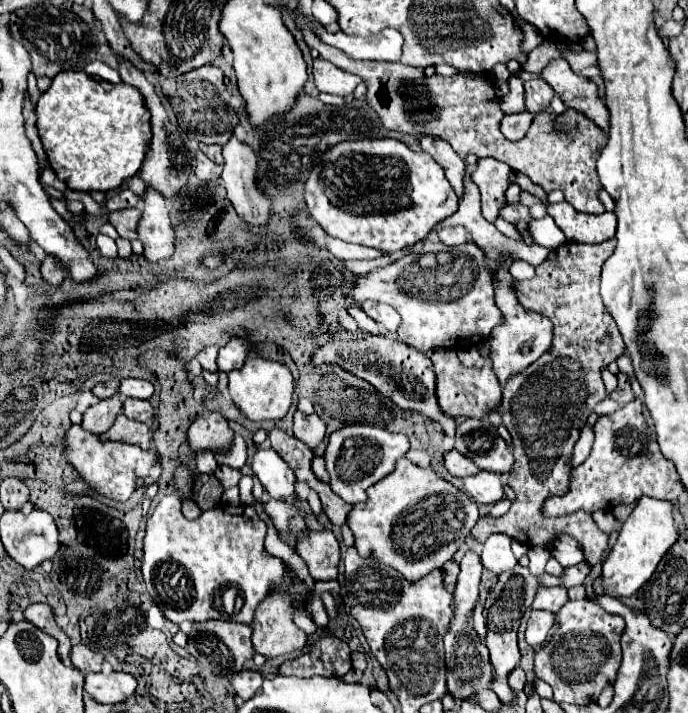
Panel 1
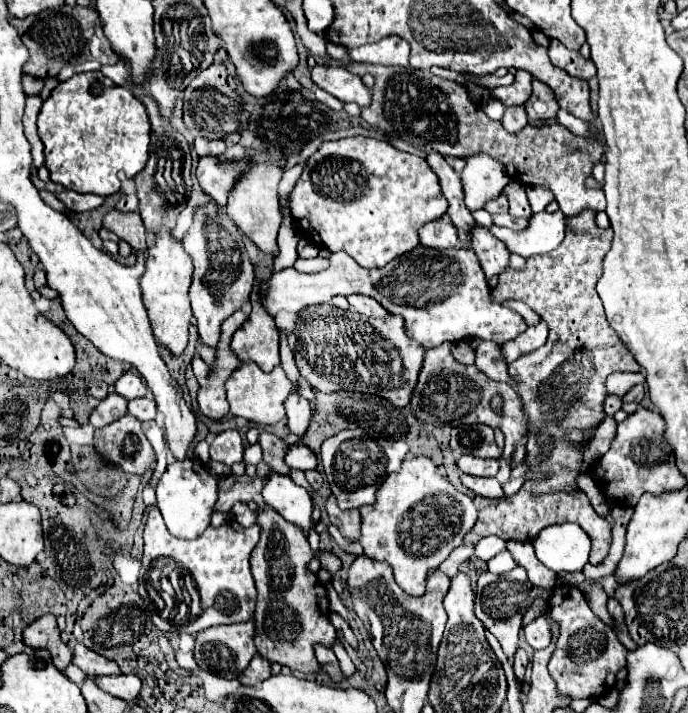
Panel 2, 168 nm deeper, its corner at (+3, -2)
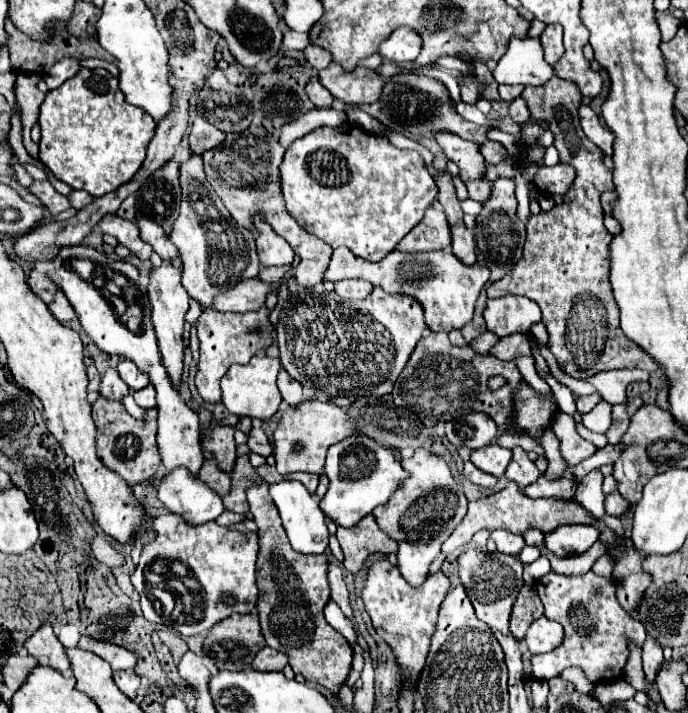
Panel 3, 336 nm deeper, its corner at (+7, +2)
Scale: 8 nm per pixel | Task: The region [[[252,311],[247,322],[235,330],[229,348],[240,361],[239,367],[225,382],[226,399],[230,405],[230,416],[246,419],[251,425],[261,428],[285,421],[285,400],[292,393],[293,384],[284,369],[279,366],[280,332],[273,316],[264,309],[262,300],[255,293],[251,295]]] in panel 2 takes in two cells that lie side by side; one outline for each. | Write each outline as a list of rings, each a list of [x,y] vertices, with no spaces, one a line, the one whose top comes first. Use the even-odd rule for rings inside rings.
[[[255,293],[251,295],[251,305],[247,322],[235,330],[229,348],[240,363],[257,363],[262,371],[269,372],[280,363],[280,332]]]
[[[240,363],[225,382],[226,399],[230,405],[230,416],[246,419],[251,425],[261,428],[285,421],[285,400],[292,393],[293,384],[287,378],[284,369],[277,366],[272,371],[262,371],[257,363]]]

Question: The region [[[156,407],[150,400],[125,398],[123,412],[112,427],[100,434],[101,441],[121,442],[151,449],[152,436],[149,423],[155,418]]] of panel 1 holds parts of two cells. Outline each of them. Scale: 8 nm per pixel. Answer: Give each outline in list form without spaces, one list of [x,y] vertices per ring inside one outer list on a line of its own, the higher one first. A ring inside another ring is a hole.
[[[125,398],[123,412],[128,419],[150,423],[155,418],[156,407],[150,400]]]
[[[121,412],[113,423],[112,427],[99,435],[101,441],[121,442],[129,445],[136,445],[142,449],[151,449],[152,436],[149,423],[143,423],[128,419],[124,412]]]

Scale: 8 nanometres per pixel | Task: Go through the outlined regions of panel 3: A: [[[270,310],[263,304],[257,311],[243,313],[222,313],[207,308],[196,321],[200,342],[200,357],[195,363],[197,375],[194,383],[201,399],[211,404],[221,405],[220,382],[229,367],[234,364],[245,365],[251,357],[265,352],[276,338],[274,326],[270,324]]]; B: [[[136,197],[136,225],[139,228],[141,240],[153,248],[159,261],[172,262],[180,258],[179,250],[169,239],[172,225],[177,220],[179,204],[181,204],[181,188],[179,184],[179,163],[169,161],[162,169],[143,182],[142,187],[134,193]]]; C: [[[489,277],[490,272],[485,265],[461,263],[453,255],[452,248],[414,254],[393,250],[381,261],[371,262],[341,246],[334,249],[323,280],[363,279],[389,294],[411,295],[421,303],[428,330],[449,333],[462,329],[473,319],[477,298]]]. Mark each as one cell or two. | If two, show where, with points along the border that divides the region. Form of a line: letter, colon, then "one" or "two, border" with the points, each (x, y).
A: one
B: one
C: one

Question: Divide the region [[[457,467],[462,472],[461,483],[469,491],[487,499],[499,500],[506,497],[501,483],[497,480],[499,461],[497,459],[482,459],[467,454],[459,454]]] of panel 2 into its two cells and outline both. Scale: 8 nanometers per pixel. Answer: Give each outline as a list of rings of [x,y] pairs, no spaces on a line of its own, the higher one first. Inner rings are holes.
[[[459,454],[456,461],[456,466],[462,474],[478,477],[496,477],[496,473],[500,469],[497,459],[482,459],[467,454]]]
[[[462,474],[461,483],[469,491],[487,499],[499,500],[506,497],[502,489],[501,483],[495,477],[478,477],[468,474]]]

